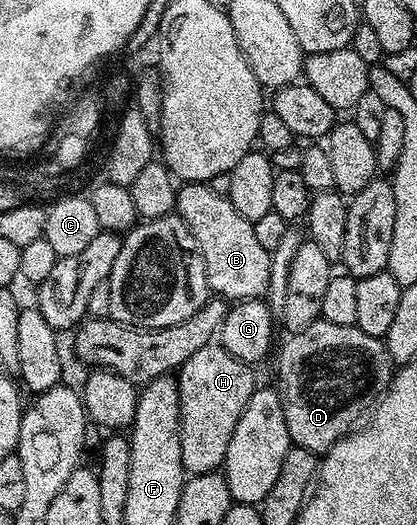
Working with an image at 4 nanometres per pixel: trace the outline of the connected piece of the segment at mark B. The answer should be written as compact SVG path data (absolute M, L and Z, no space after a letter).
M185 183L176 190L175 213L183 219L201 252L210 294L229 303L264 298L271 279L270 252L258 244L254 222L239 215L228 197L212 191L208 183Z

